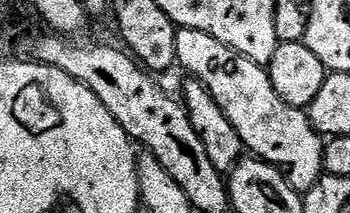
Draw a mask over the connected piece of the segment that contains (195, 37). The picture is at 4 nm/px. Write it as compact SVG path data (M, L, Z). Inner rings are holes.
M178 28L175 50L177 64L185 67L192 79L207 86L211 98L219 102L219 110L227 114L227 122L235 126L246 149L256 159L277 165L298 194L311 191L325 170L325 144L323 136L313 128L308 111L283 102L262 65L231 50L219 38L203 34L203 30Z

